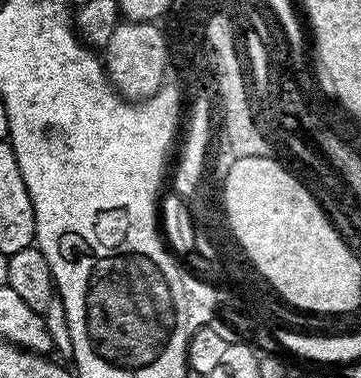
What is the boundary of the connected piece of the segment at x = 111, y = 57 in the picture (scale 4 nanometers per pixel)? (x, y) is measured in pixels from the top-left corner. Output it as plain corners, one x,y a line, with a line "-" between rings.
121,21
103,48
105,74
109,76
109,82
118,95
130,101
148,99
166,82
165,66
169,67
171,63
169,44
166,42
166,32
157,26
156,22

